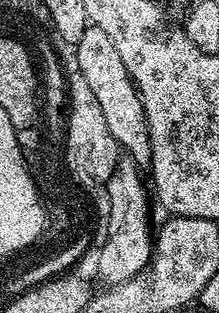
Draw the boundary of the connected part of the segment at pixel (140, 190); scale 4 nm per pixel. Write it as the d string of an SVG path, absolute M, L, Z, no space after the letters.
M121 160L107 183L110 203L109 233L98 245L100 254L96 257L96 273L108 287L121 285L123 281L144 272L152 260L154 224L148 218L150 189L145 178L144 181L140 178L139 172L141 170L131 160Z

